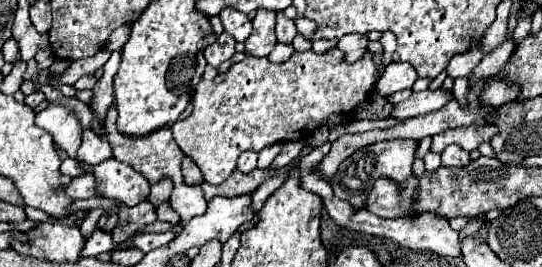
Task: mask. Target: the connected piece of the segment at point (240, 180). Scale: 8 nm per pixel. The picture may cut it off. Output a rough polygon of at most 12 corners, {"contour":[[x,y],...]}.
{"contour":[[238,169],[220,183],[202,183],[206,201],[216,195],[250,195],[274,171]]}

